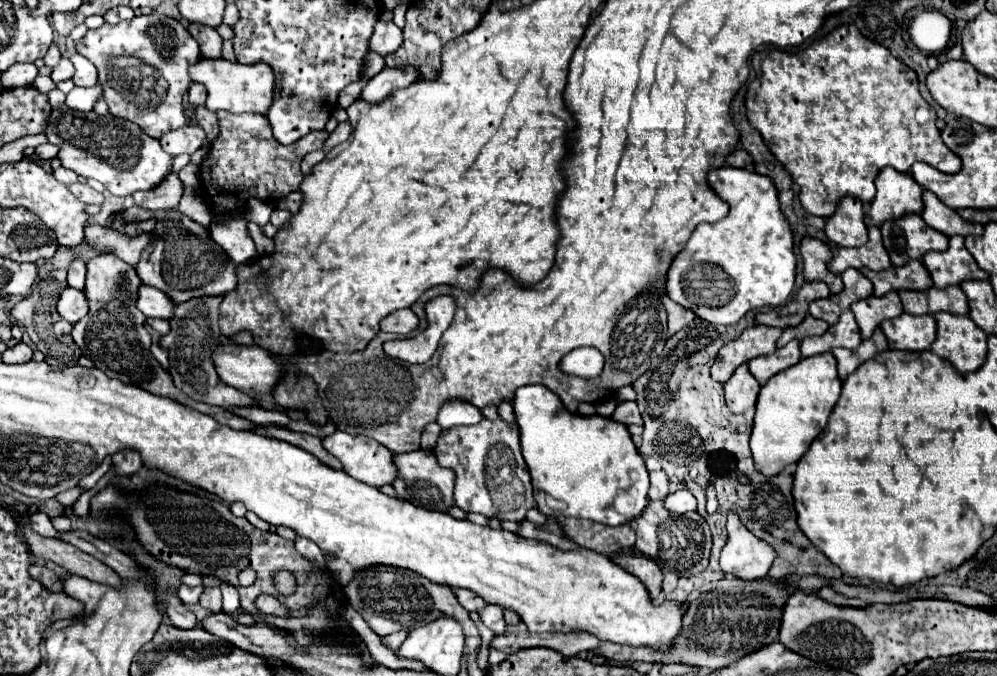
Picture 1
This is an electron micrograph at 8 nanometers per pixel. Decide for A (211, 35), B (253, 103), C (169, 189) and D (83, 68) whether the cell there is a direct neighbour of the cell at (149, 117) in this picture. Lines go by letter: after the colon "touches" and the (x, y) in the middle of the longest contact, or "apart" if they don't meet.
A: touches (193, 38)
B: touches (188, 72)
C: apart
D: touches (92, 63)

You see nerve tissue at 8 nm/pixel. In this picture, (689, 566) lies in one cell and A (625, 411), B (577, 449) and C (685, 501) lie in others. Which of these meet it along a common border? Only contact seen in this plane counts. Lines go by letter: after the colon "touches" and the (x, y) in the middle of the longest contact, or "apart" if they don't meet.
A: apart
B: touches (641, 513)
C: touches (676, 513)

